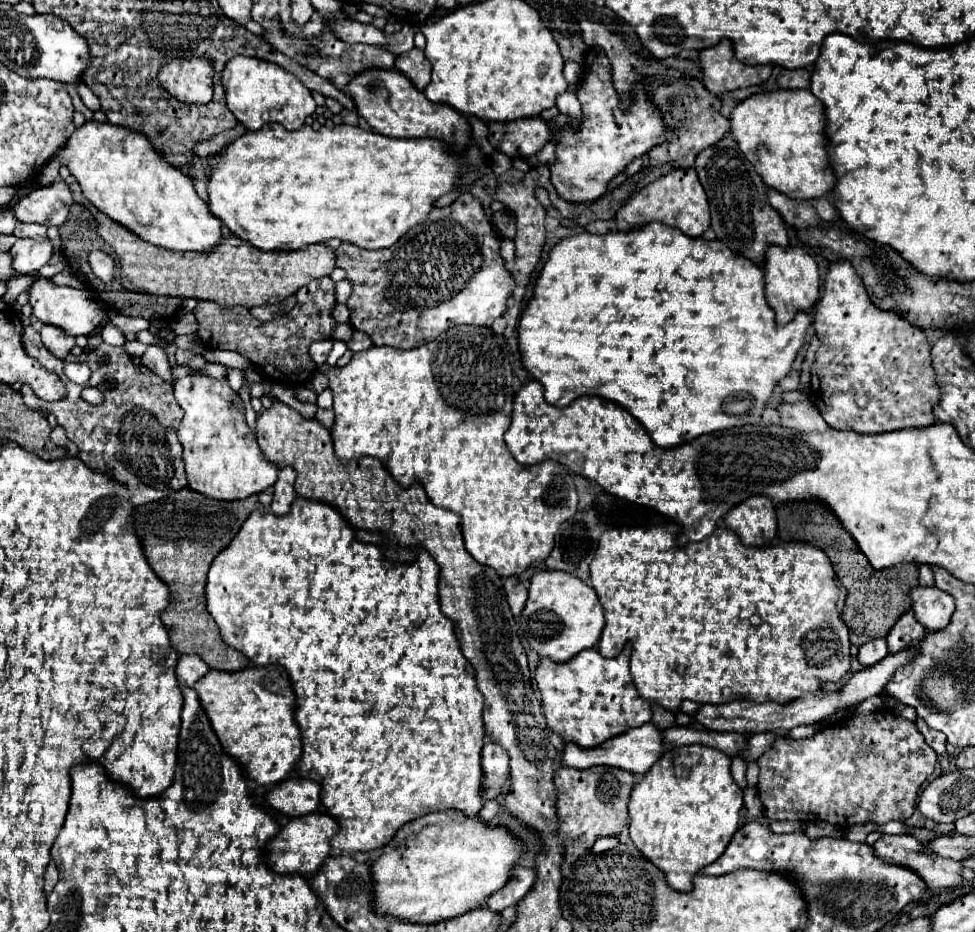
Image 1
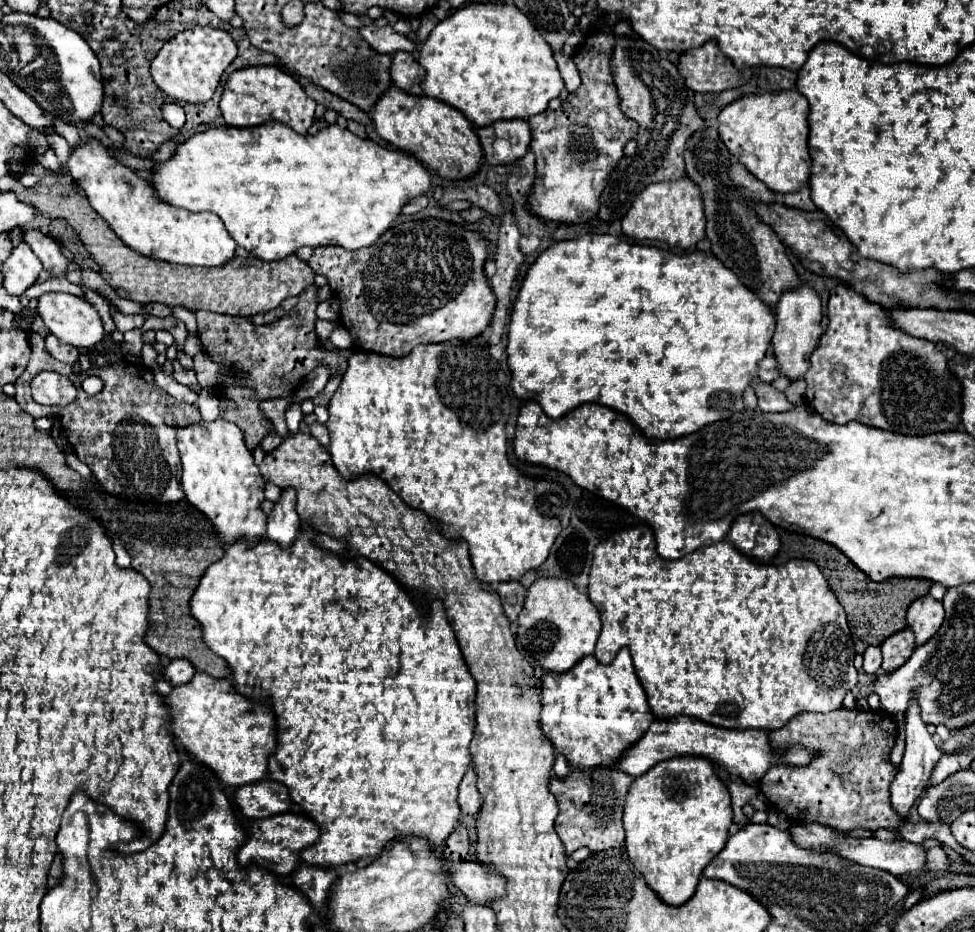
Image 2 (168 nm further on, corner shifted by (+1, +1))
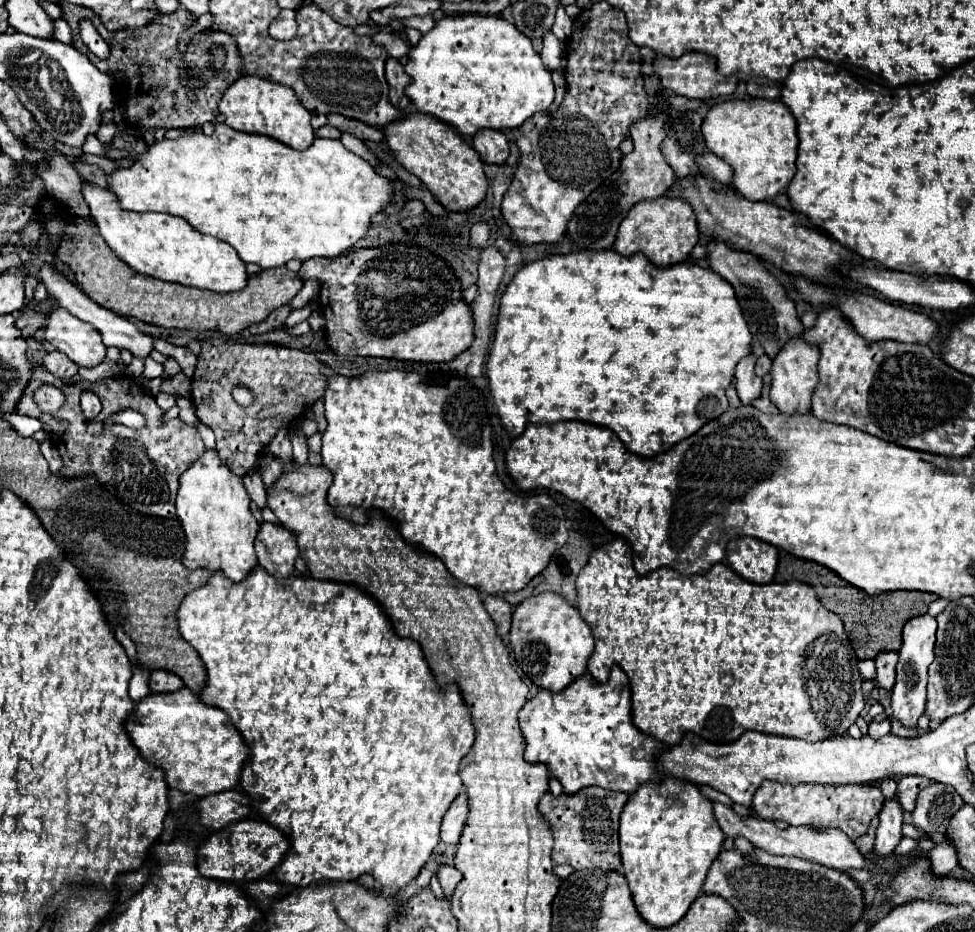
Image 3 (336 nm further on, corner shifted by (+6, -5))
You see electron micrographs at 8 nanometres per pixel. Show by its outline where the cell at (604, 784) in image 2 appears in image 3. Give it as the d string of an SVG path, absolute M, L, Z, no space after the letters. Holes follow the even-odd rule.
M585 787L573 795L553 797L545 793L539 801L539 811L551 827L553 835L553 863L571 865L575 871L603 869L619 871L619 815L627 803L625 793L615 793L601 787Z

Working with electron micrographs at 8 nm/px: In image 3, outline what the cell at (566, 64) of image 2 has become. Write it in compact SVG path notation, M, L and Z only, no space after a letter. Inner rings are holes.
M545 31L541 59L543 59L543 63L545 63L545 67L547 67L547 69L557 71L557 73L561 73L561 75L563 75L565 59L561 59L561 55L563 55L563 47L561 47L559 39L557 39L551 31Z

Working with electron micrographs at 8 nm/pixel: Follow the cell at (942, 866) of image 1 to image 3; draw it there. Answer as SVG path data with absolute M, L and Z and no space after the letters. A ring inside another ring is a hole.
M713 803L713 813L715 819L721 827L721 831L727 837L745 837L749 839L755 847L773 853L773 855L791 855L791 857L801 857L807 861L815 861L819 865L831 867L831 869L839 869L839 871L847 871L847 869L871 869L871 861L865 861L865 857L857 851L857 847L853 845L853 841L837 829L827 829L827 831L813 831L809 827L789 827L785 831L777 829L775 823L763 821L763 819L753 819L753 817L739 817L737 813L733 813L731 807L723 805L723 803Z

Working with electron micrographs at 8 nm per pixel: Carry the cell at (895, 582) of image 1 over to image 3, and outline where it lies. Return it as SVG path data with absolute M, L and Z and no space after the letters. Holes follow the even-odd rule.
M779 551L779 567L777 567L775 579L779 583L799 581L799 583L811 585L817 593L817 599L829 611L833 611L841 617L841 621L845 625L845 633L859 659L875 659L877 653L881 653L881 651L899 651L903 625L917 615L925 615L929 603L933 603L937 599L937 595L923 593L923 591L893 591L893 593L881 593L879 597L869 597L865 591L849 585L833 571L829 571L817 563L797 559L785 551Z

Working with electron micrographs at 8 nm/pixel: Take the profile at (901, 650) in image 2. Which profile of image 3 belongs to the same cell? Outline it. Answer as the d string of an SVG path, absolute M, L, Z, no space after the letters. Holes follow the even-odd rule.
M885 651L885 653L877 655L877 659L875 659L875 665L877 665L877 685L881 689L887 689L887 691L893 689L897 659L899 657L897 657L895 651Z

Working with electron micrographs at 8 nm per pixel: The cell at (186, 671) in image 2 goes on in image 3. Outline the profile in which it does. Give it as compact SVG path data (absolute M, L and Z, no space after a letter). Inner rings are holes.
M151 671L149 673L149 689L151 693L173 693L183 687L181 679L169 671Z

